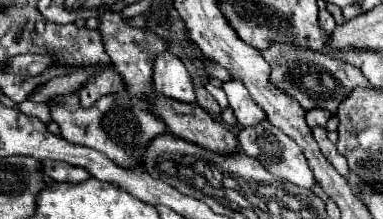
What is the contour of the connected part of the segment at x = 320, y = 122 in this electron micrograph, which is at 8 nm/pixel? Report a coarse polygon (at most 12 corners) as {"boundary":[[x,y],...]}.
{"boundary":[[314,109],[306,113],[306,123],[326,127],[330,119],[328,111]]}

